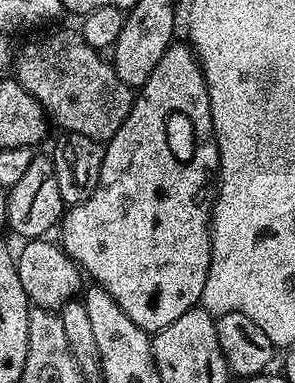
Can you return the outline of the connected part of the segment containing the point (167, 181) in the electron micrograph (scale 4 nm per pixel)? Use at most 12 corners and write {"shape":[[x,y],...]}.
{"shape":[[174,42],[59,243],[147,333],[200,305],[221,155]]}

